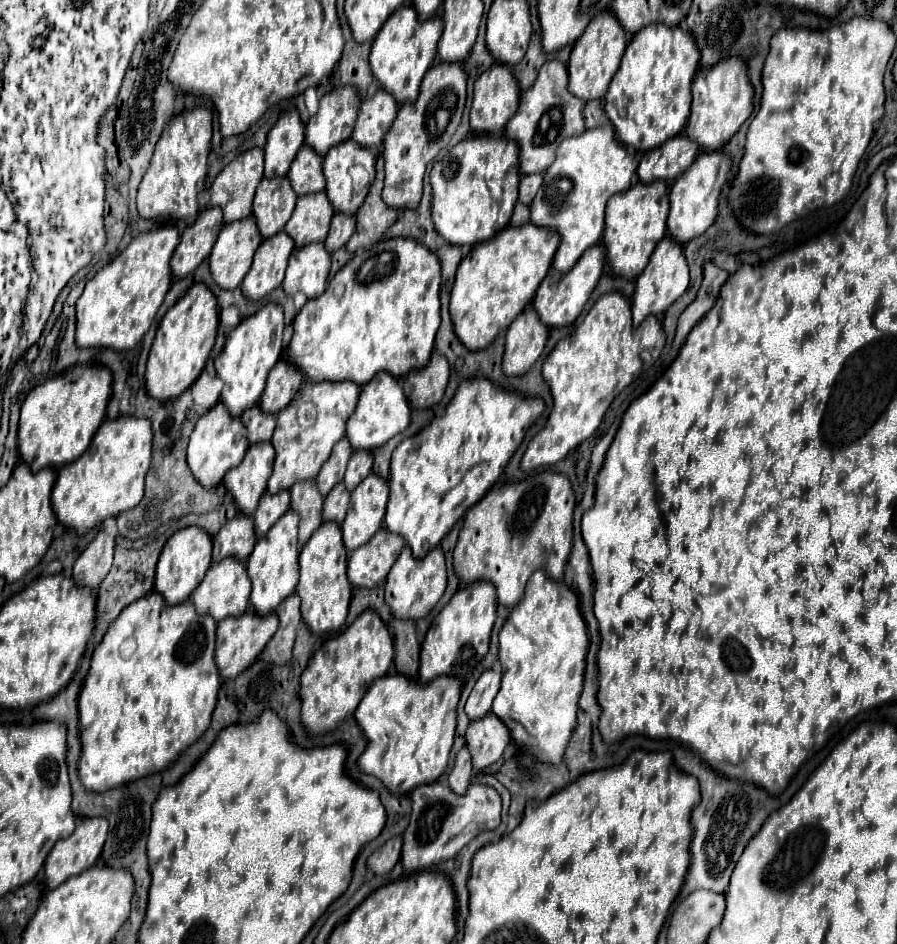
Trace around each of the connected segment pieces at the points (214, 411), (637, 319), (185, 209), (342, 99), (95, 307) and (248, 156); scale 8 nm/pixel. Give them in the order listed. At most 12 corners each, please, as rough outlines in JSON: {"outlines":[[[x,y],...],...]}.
{"outlines":[[[221,402],[195,424],[187,464],[203,488],[239,466],[247,434]],[[665,236],[635,280],[633,326],[687,290],[683,246]],[[211,112],[171,118],[139,184],[141,218],[193,224]],[[351,86],[327,92],[305,126],[319,156],[351,138],[361,100]],[[175,226],[143,232],[85,284],[79,348],[131,350],[169,290]],[[263,150],[227,164],[209,188],[225,224],[251,214]]]}

